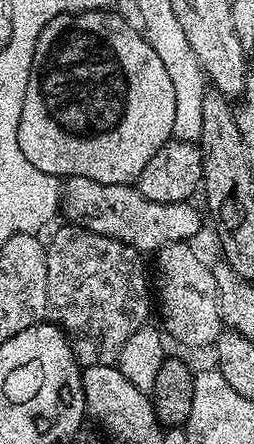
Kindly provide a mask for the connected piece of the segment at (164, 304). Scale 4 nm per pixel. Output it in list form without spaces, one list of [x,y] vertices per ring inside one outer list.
[[[184,242],[184,243],[170,243],[168,246],[164,246],[156,253],[156,287],[158,289],[158,299],[156,295],[156,301],[160,303],[160,315],[162,317],[162,329],[163,332],[170,338],[170,336],[178,341],[182,345],[186,345],[188,347],[206,347],[208,345],[213,346],[219,336],[221,335],[224,324],[222,318],[220,317],[219,313],[219,299],[218,299],[218,290],[216,289],[216,281],[214,270],[211,267],[211,264],[208,262],[206,263],[199,255],[198,252],[194,251],[194,246],[191,242]]]

